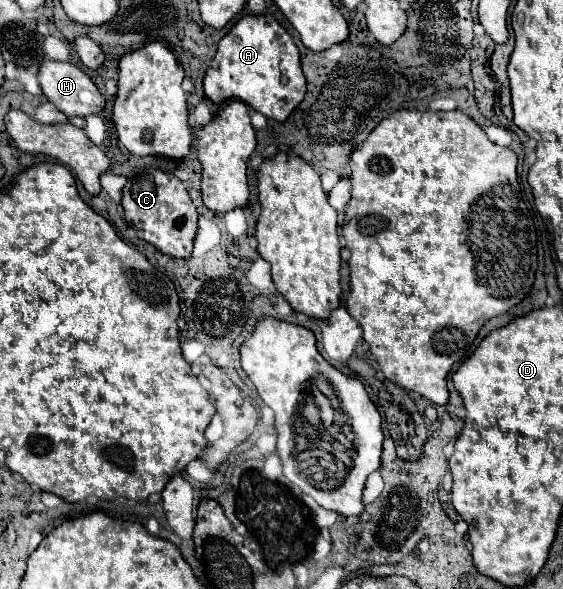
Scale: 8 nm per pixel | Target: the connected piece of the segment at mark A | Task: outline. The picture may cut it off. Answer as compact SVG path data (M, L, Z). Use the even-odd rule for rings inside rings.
M244 16L220 40L218 52L204 78L204 92L214 104L238 100L270 120L284 122L306 94L300 52L274 16Z

